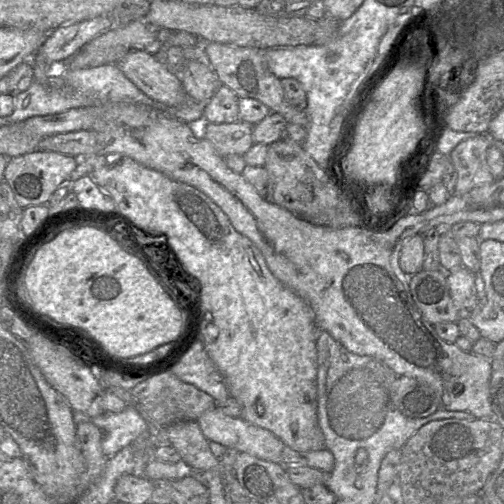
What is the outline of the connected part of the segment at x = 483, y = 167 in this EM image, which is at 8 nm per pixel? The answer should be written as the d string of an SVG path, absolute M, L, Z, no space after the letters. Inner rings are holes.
M478 134L460 142L450 153L458 175L455 195L495 181L486 160L487 150L491 146L489 137L489 134Z

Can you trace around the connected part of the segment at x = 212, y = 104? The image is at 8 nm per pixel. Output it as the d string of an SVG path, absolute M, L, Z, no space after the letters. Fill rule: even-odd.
M220 85L213 97L203 104L203 123L228 124L239 121L239 97Z

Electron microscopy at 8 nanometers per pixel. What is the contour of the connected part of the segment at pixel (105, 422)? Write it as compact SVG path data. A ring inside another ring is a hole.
M126 407L120 413L104 413L89 417L80 412L73 412L75 425L90 422L101 432L101 447L106 458L128 446L132 441L149 430L149 423L135 407Z

